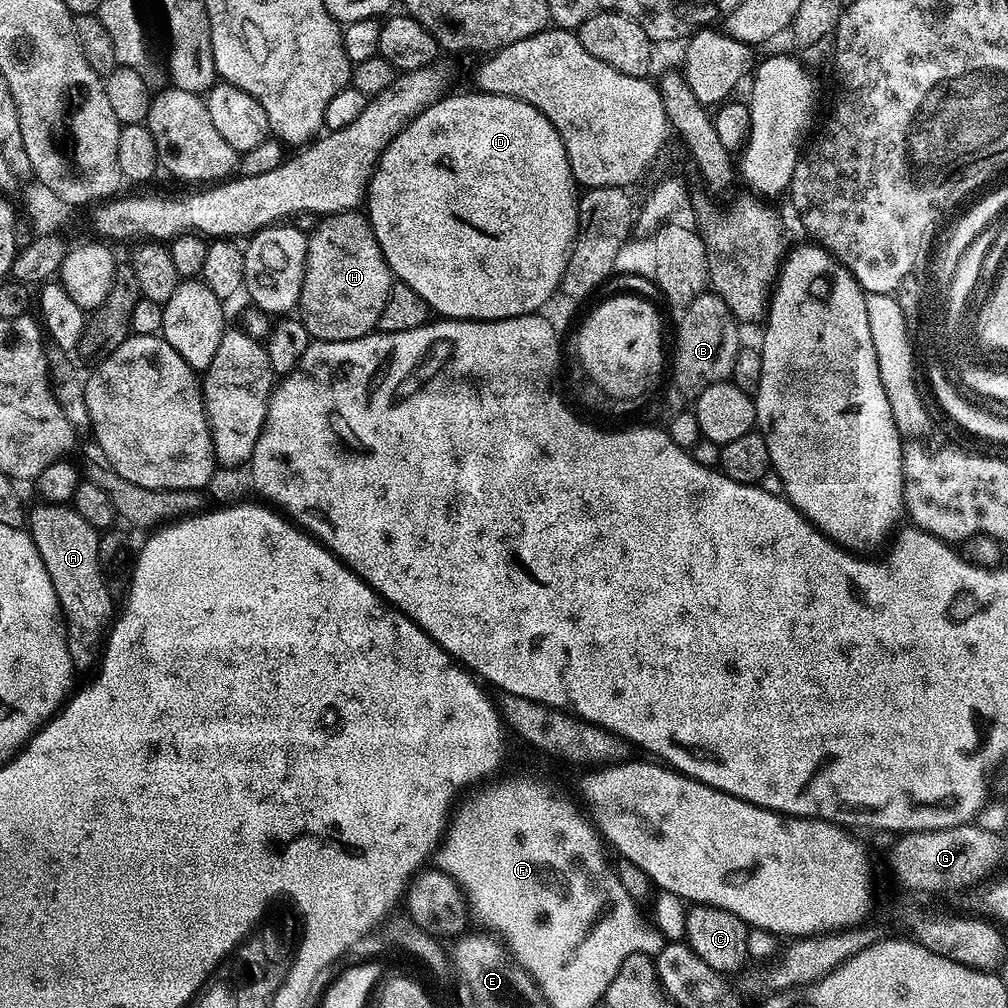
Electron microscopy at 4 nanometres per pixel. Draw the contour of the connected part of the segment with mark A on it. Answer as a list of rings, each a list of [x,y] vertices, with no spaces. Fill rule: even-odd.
[[[44,502],[27,509],[26,528],[32,537],[38,554],[42,554],[42,562],[46,566],[46,574],[50,574],[50,582],[54,582],[54,594],[60,599],[60,613],[64,616],[64,626],[68,629],[68,649],[73,665],[77,669],[91,669],[97,663],[106,629],[114,619],[114,604],[112,608],[112,592],[104,581],[105,569],[98,558],[98,542],[100,532],[78,512],[76,507],[68,504]]]

